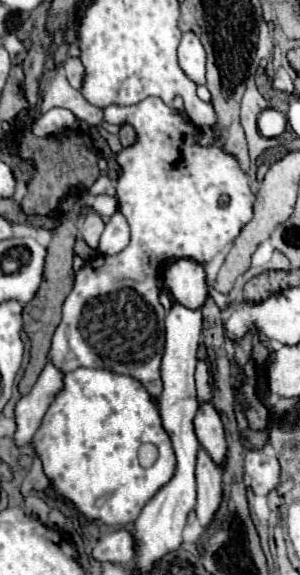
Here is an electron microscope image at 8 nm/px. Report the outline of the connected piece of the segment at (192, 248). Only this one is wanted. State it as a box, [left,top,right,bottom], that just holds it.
[48,98,254,398]

